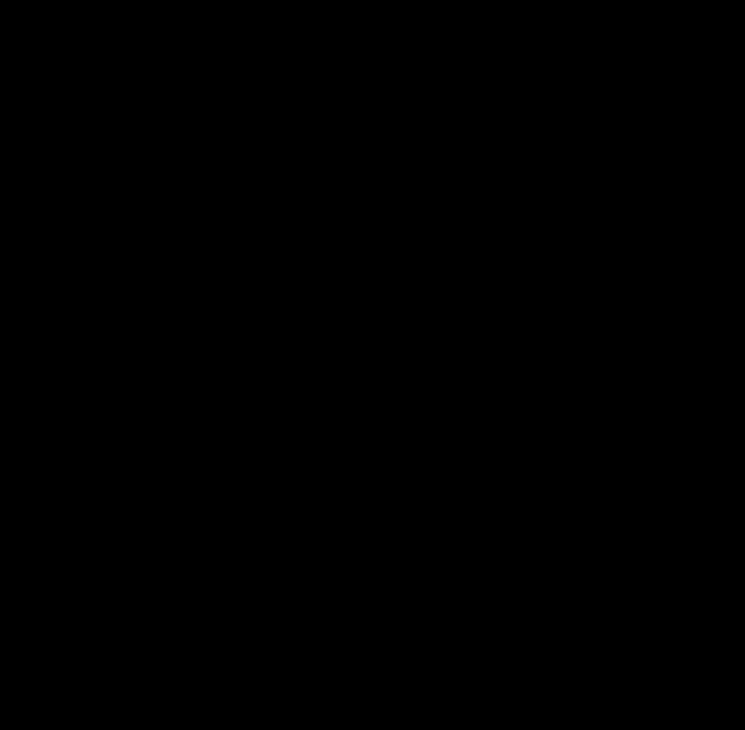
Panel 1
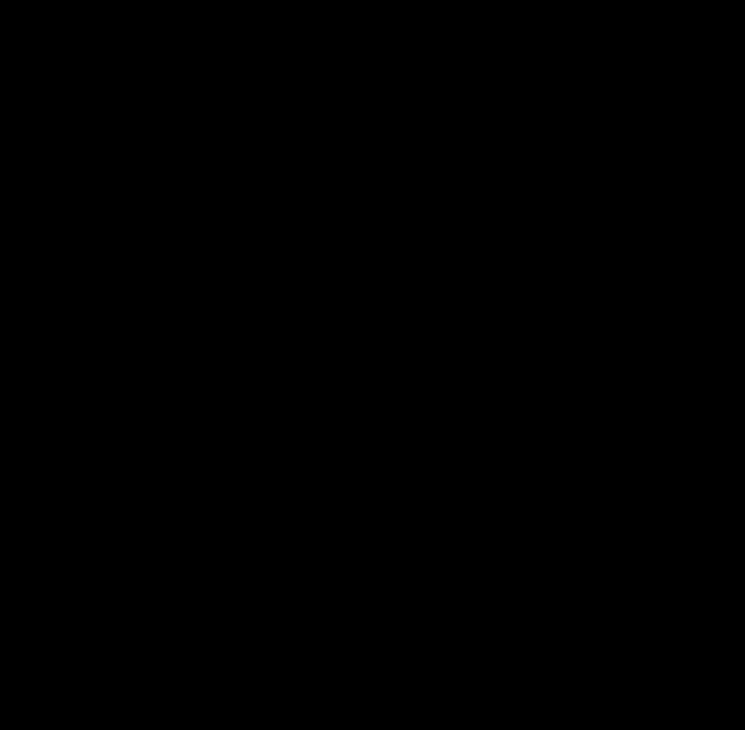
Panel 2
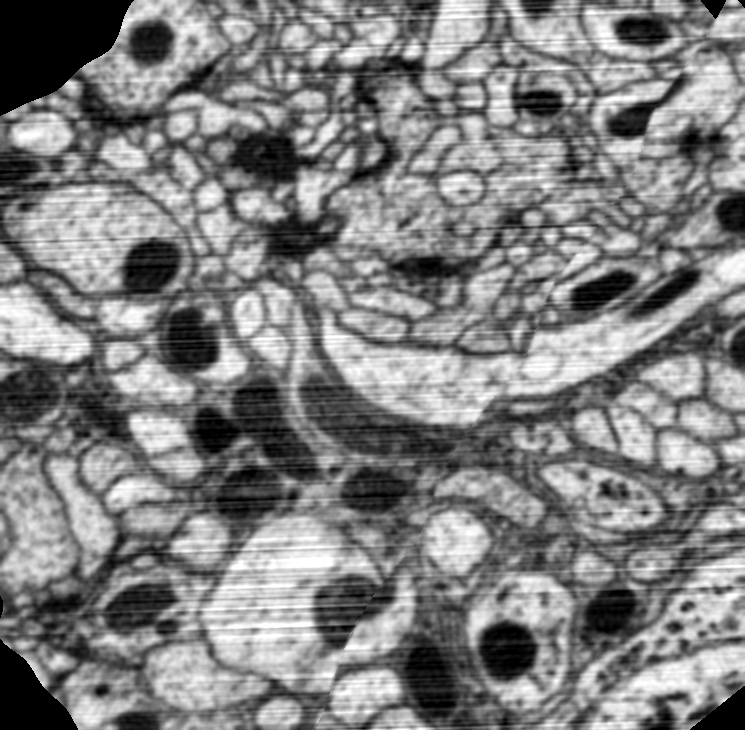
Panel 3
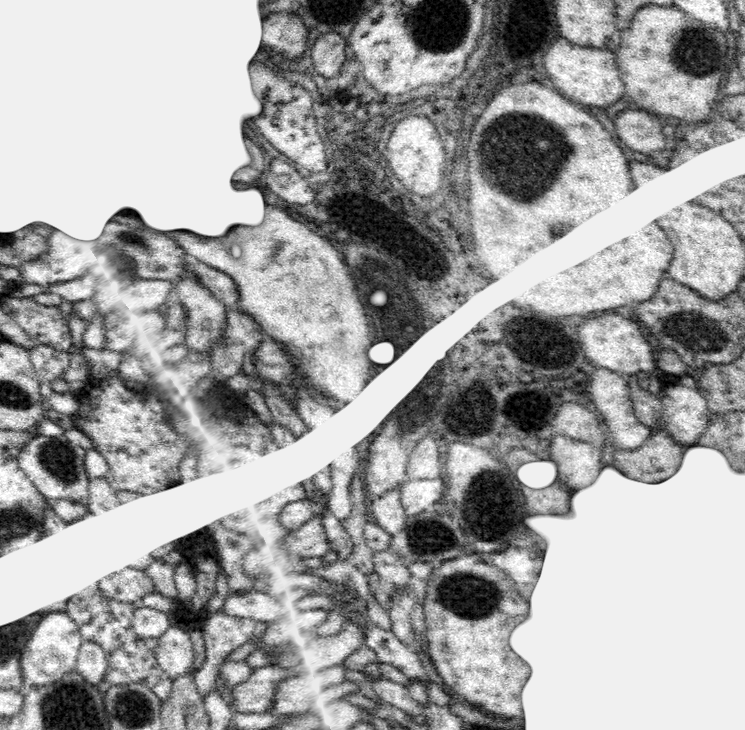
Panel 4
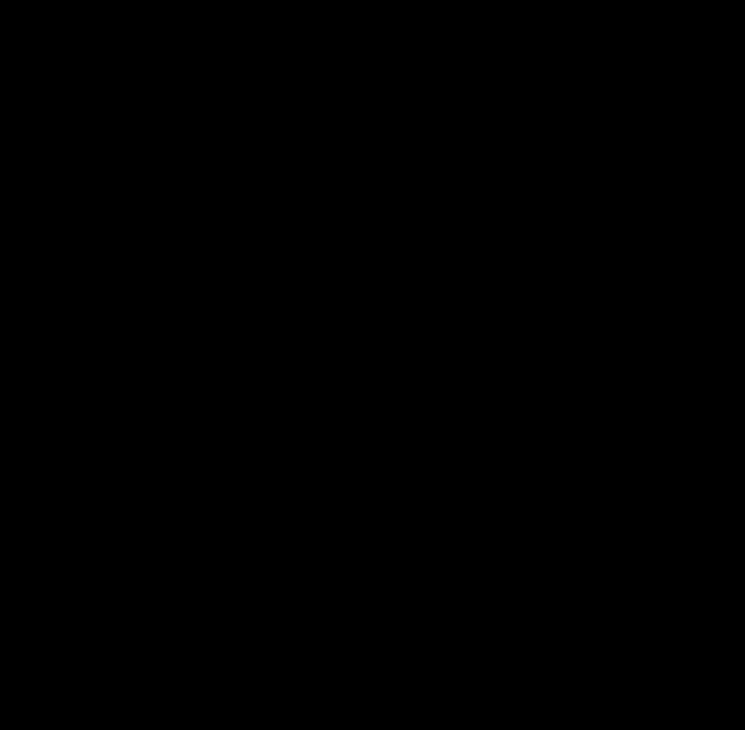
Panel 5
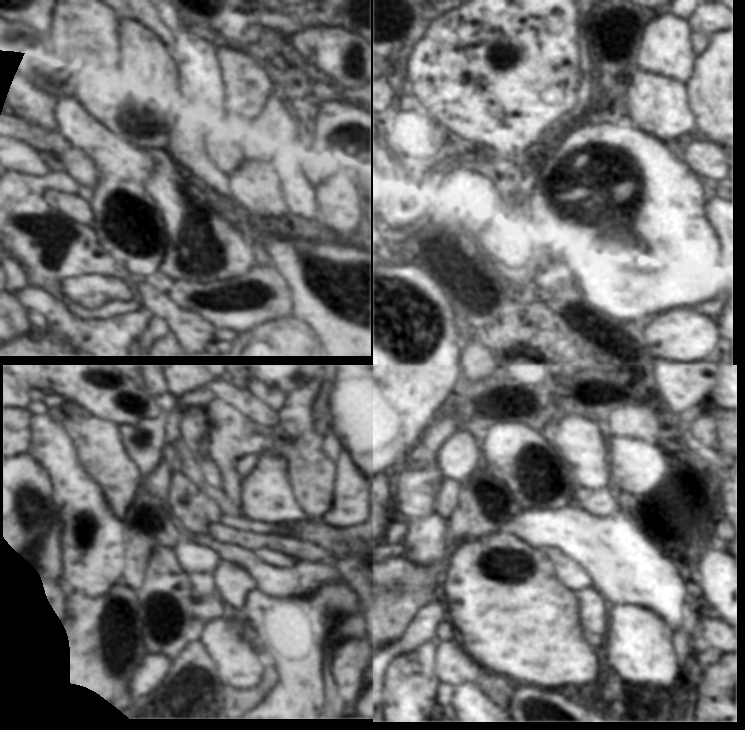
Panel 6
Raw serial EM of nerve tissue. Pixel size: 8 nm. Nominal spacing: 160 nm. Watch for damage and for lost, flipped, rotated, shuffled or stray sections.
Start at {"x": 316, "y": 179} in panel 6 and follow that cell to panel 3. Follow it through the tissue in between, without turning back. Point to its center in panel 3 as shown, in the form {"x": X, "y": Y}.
{"x": 635, "y": 437}

